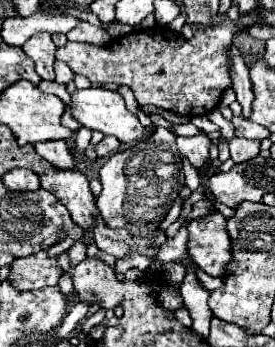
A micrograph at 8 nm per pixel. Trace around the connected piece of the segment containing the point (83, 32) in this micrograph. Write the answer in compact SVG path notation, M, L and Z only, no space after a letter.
M80 21L66 36L69 41L86 42L99 47L110 44L113 39L105 30L86 21Z

